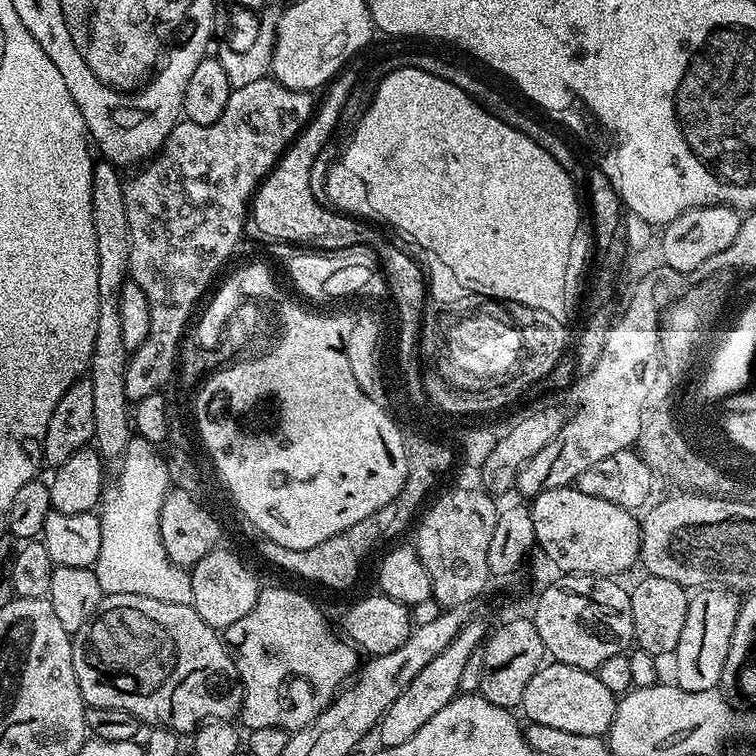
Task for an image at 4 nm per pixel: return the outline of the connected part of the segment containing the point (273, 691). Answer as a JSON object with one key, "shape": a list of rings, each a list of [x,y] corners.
{"shape":[[[261,587],[250,614],[246,614],[246,618],[238,618],[238,622],[222,632],[222,639],[236,661],[240,684],[244,688],[239,723],[248,730],[262,726],[295,730],[306,727],[311,720],[318,718],[318,714],[322,714],[322,710],[326,710],[336,699],[338,689],[345,683],[344,675],[347,672],[355,673],[358,668],[357,649],[347,639],[337,636],[332,633],[323,610],[310,597],[292,588]]]}

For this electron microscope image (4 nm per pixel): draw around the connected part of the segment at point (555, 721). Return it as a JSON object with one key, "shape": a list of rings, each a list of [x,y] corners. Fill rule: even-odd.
{"shape":[[[548,662],[526,684],[522,709],[529,716],[527,719],[534,724],[570,730],[570,734],[604,736],[612,725],[617,703],[617,697],[606,690],[606,686],[602,686],[596,672],[578,670],[578,666]]]}

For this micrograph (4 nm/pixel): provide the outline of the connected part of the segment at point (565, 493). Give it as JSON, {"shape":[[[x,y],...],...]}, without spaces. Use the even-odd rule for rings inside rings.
{"shape":[[[551,488],[545,492],[539,492],[530,500],[530,511],[534,522],[534,534],[539,551],[544,551],[544,556],[560,568],[564,574],[579,574],[581,576],[607,576],[619,577],[619,572],[624,572],[640,558],[640,526],[635,511],[614,506],[614,502],[606,502],[606,498],[590,498],[590,494],[582,494],[575,488]]]}

